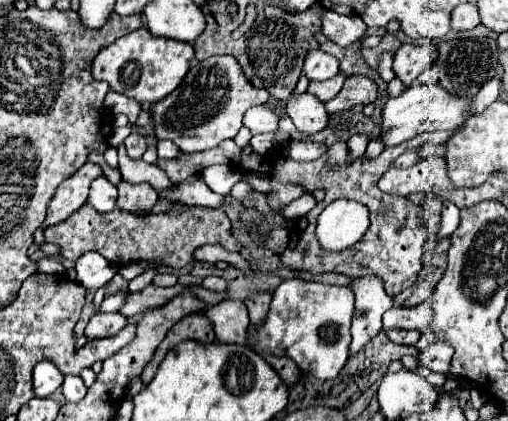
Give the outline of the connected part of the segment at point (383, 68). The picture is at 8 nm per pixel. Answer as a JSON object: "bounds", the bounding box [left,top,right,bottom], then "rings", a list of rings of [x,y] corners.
{"bounds":[376,51,396,81],"rings":[[[384,51],[384,53],[380,53],[380,57],[378,57],[378,67],[376,67],[376,71],[378,71],[378,75],[382,77],[382,81],[392,81],[396,75],[392,73],[392,55],[388,53],[388,51]]]}

